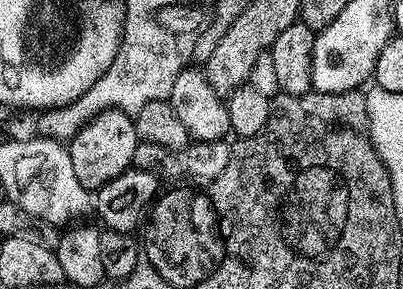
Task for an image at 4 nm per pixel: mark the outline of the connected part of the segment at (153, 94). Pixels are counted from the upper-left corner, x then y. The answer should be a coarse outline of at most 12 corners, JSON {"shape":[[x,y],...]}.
{"shape":[[129,33],[79,100],[36,115],[39,138],[68,144],[106,112],[136,116],[169,82],[129,72]]}

